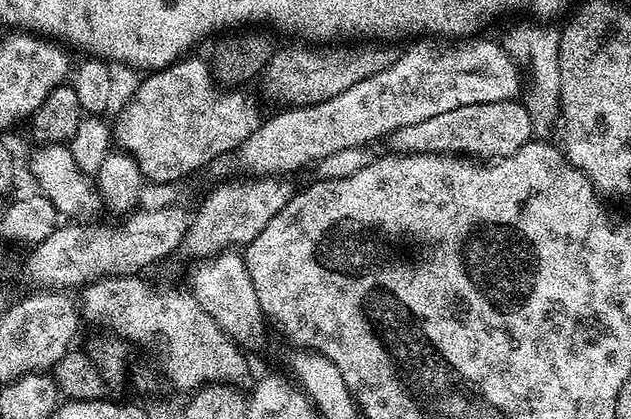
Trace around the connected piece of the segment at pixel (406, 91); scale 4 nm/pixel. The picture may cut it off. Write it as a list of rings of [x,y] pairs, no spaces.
[[[468,37],[463,41],[457,42],[455,45],[444,45],[448,47],[431,47],[431,42],[416,41],[408,52],[401,54],[394,61],[394,65],[390,65],[390,69],[382,69],[382,73],[374,73],[374,77],[358,81],[358,85],[350,85],[350,89],[346,89],[342,93],[338,93],[338,97],[330,97],[330,101],[322,101],[318,105],[310,105],[309,107],[289,107],[287,109],[277,110],[276,115],[272,115],[268,120],[261,122],[255,129],[254,133],[250,133],[250,137],[246,137],[246,141],[238,148],[240,154],[240,167],[252,177],[284,177],[287,171],[296,171],[299,167],[314,165],[322,157],[330,157],[330,153],[338,153],[338,149],[350,149],[351,147],[364,147],[372,145],[375,139],[391,136],[392,132],[405,127],[406,125],[418,125],[418,121],[427,121],[430,117],[438,117],[438,113],[450,113],[450,109],[462,109],[462,105],[482,105],[483,103],[493,103],[494,101],[506,101],[507,99],[515,100],[518,92],[521,90],[522,81],[518,76],[518,68],[512,61],[512,56],[504,50],[499,42],[496,43],[492,39],[484,39],[485,37]]]

